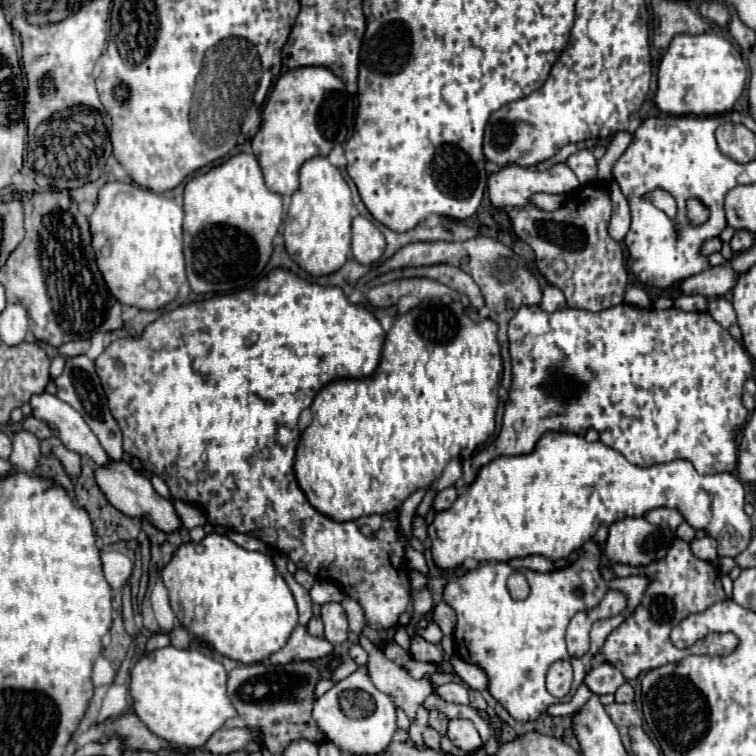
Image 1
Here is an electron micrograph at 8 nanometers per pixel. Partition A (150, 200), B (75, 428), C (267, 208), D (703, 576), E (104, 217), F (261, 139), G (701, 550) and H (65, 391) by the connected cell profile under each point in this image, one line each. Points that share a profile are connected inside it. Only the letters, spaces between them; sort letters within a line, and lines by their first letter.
A E
B
C
D
F
G
H

